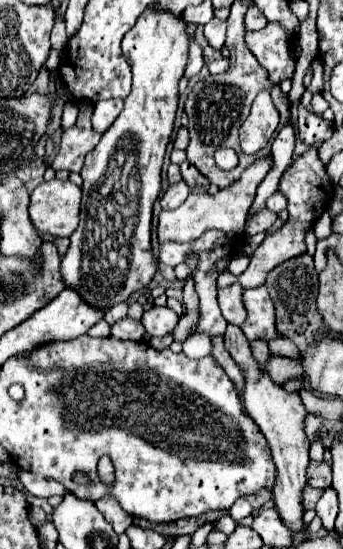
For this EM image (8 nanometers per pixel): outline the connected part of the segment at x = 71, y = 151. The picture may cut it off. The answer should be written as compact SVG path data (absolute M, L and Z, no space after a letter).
M80 102L80 116L76 126L64 130L60 148L54 156L54 162L50 164L54 170L68 170L68 172L78 172L82 168L82 162L86 154L98 144L100 134L92 130L90 126L90 116L92 116L92 106Z

